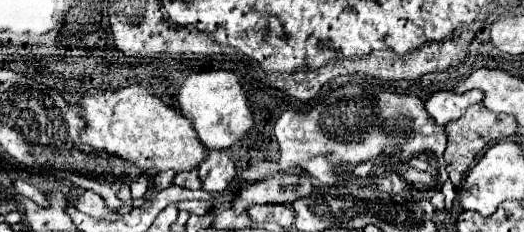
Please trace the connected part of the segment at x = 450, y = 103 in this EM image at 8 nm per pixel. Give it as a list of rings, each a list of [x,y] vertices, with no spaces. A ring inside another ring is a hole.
[[[472,89],[462,95],[452,91],[440,91],[426,101],[426,111],[438,125],[448,125],[450,121],[460,119],[472,103],[480,103],[482,99],[484,95],[478,89]]]

